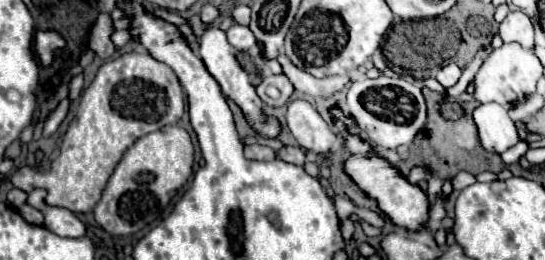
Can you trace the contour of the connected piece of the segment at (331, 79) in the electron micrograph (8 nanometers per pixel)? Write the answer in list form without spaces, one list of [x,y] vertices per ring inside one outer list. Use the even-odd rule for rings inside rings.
[[[280,50],[278,58],[276,58],[284,70],[284,74],[290,78],[290,82],[294,84],[294,88],[304,94],[304,96],[310,96],[310,98],[316,98],[316,96],[332,96],[336,90],[340,90],[342,82],[338,76],[326,76],[326,78],[316,78],[304,70],[300,70],[298,66],[294,66],[290,62],[290,58]]]

